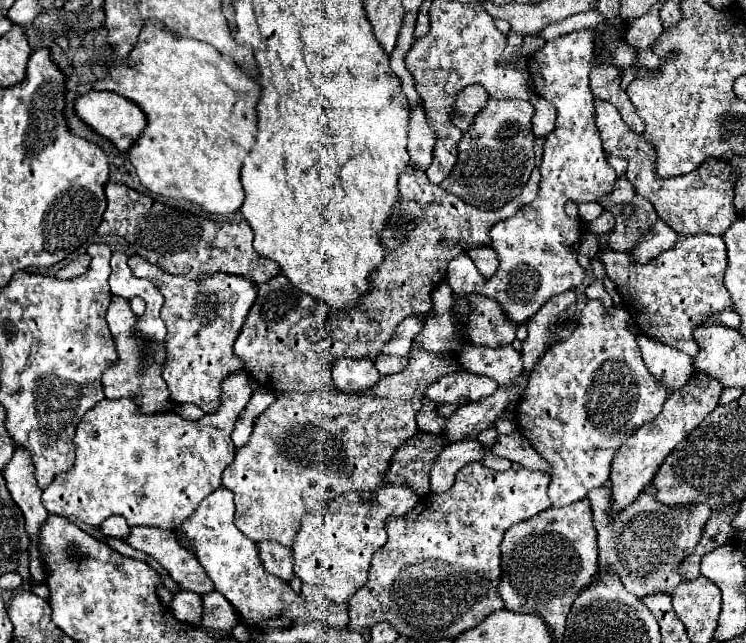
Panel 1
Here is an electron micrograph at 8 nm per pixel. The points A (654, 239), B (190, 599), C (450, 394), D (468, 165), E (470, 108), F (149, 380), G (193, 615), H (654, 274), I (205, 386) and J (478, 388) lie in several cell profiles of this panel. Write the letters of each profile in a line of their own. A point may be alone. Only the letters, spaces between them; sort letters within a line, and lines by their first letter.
A
B G
C J
D
E
F
H
I

